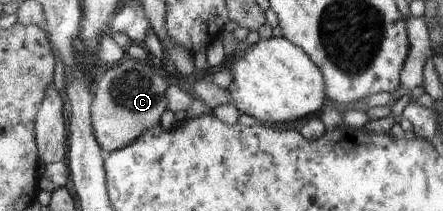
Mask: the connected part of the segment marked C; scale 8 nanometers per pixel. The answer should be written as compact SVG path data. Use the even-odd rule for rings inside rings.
M126 59L119 65L112 65L101 80L95 85L92 94L90 115L95 138L104 153L122 149L147 129L160 124L161 114L168 108L165 91L169 86L168 79L157 70L153 61Z

